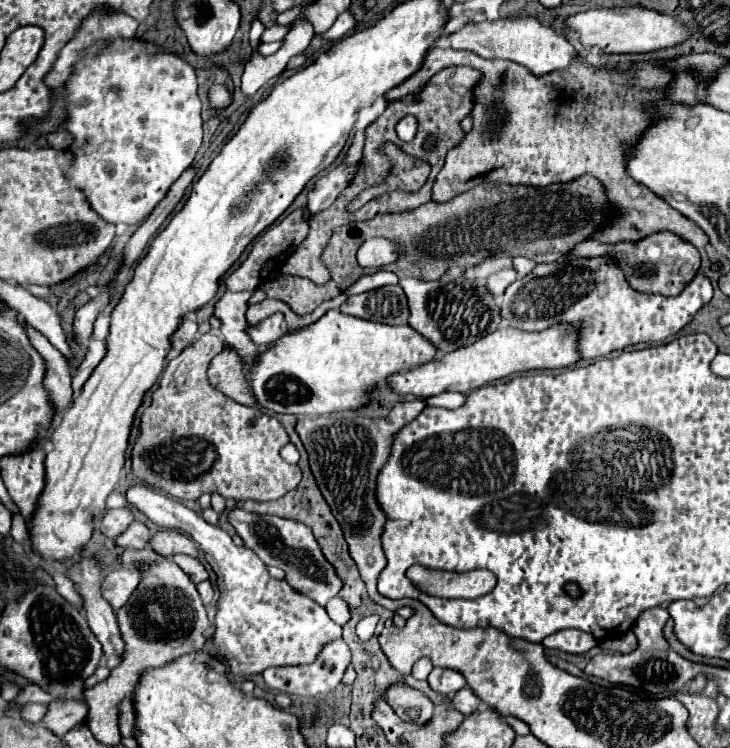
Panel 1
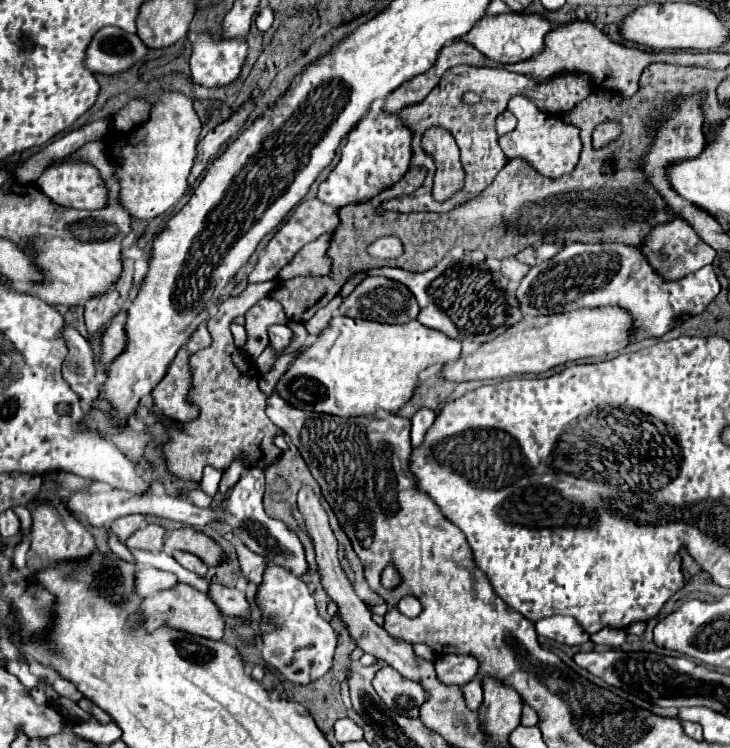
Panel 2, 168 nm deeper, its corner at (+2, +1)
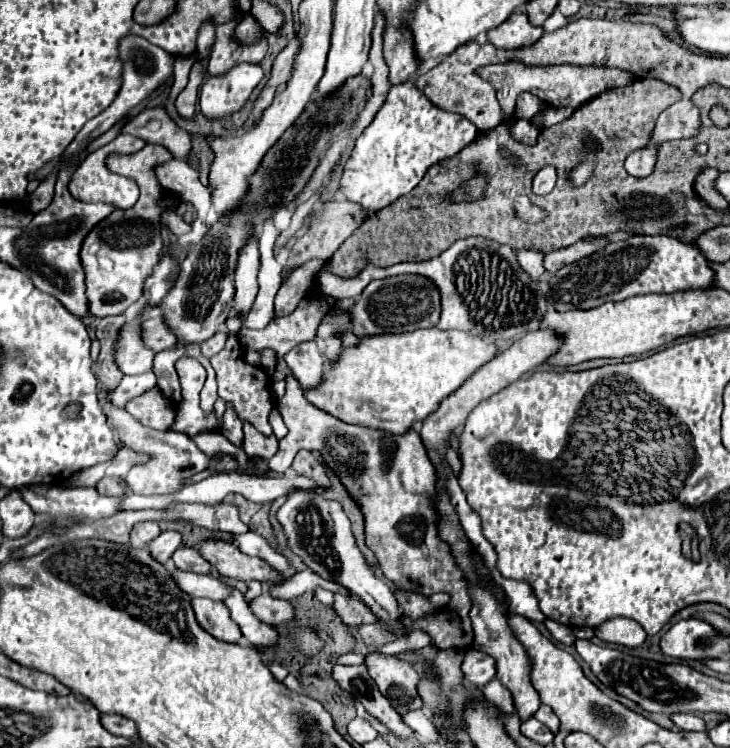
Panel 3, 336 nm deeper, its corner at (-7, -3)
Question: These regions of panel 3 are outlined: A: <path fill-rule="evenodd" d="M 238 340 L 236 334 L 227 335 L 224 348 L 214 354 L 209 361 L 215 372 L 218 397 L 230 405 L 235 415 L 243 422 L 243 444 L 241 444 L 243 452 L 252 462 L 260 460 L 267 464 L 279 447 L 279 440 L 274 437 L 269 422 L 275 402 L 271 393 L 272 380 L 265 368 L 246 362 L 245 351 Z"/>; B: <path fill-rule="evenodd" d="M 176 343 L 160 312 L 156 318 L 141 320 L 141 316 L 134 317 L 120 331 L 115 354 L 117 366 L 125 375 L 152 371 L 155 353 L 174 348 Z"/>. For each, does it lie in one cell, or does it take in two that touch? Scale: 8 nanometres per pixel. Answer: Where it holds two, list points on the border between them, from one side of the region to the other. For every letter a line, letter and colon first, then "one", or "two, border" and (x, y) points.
A: two, border (243, 423), (247, 421), (264, 435), (272, 435)
B: two, border (141, 320), (138, 337), (142, 344), (154, 353)

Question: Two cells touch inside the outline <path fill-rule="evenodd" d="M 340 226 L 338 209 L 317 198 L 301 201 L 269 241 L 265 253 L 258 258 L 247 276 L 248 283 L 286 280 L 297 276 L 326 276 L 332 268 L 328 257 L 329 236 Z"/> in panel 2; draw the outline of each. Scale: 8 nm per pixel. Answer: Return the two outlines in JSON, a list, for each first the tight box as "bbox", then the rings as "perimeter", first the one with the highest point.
[{"bbox":[247,198,340,283],"perimeter":[[[317,198],[301,201],[299,205],[292,209],[291,216],[283,222],[281,228],[268,242],[265,253],[258,258],[256,263],[253,263],[254,268],[247,276],[248,283],[277,282],[280,270],[293,260],[297,252],[301,251],[301,248],[314,240],[318,240],[320,236],[329,234],[329,232],[334,233],[338,226],[340,226],[338,209],[321,202]]]},{"bbox":[279,234,332,280],"perimeter":[[[325,234],[310,242],[279,272],[279,280],[297,276],[326,276],[332,268],[328,257],[329,236]]]}]

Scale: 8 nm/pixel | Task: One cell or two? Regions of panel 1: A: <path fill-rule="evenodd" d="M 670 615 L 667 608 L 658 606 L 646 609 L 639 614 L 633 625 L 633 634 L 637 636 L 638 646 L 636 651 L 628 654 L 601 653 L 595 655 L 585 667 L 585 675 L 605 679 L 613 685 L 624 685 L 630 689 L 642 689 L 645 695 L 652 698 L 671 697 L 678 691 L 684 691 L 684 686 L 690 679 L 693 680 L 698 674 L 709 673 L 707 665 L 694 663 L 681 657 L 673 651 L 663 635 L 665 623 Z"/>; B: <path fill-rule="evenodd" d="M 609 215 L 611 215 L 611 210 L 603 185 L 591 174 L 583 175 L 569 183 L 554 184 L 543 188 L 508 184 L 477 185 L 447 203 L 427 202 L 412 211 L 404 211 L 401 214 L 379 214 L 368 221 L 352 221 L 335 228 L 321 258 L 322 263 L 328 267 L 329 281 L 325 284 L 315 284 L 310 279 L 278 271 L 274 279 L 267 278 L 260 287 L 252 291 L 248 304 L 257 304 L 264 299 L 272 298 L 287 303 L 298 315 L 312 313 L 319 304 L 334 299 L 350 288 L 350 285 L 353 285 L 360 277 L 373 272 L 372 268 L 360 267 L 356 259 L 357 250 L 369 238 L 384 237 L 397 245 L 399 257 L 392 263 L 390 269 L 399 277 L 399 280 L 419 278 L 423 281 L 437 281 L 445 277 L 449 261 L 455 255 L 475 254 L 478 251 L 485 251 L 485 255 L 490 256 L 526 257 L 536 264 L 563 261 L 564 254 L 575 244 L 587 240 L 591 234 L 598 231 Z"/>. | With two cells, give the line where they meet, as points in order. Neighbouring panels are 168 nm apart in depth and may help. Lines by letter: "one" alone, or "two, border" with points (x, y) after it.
A: one
B: one

